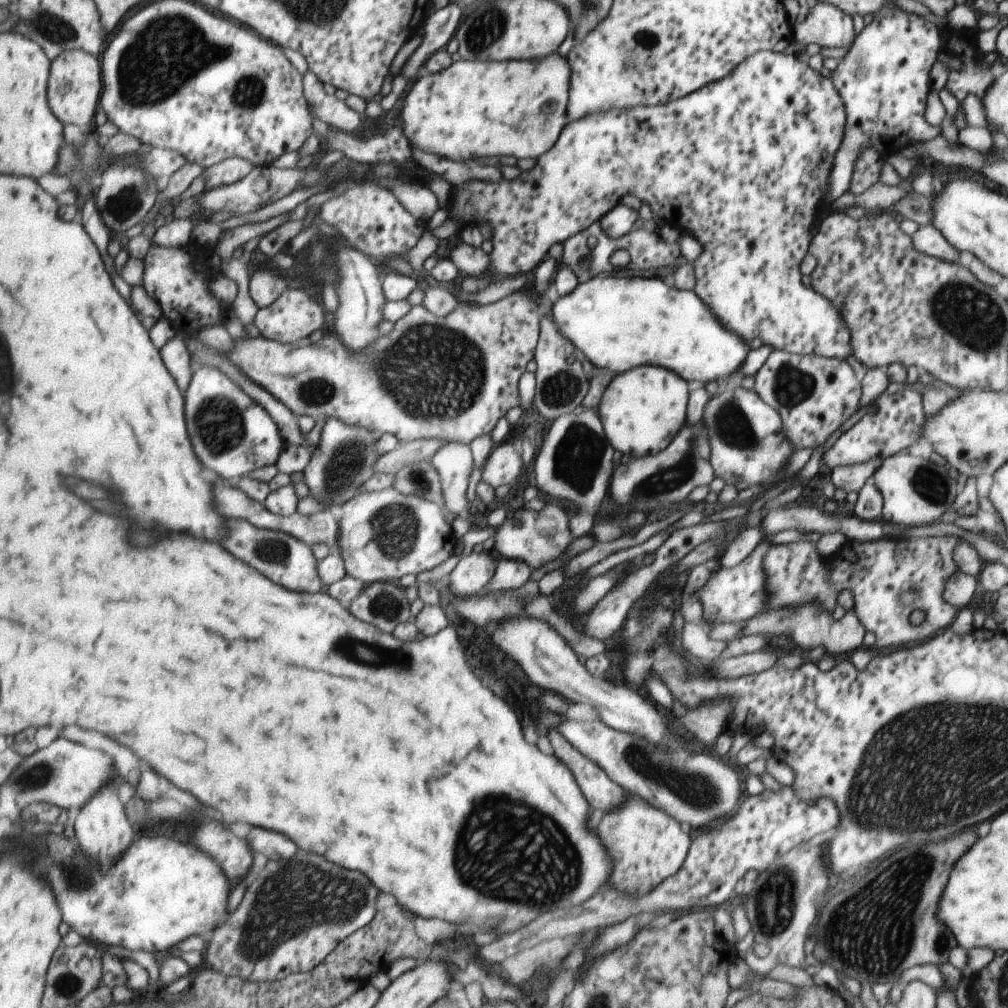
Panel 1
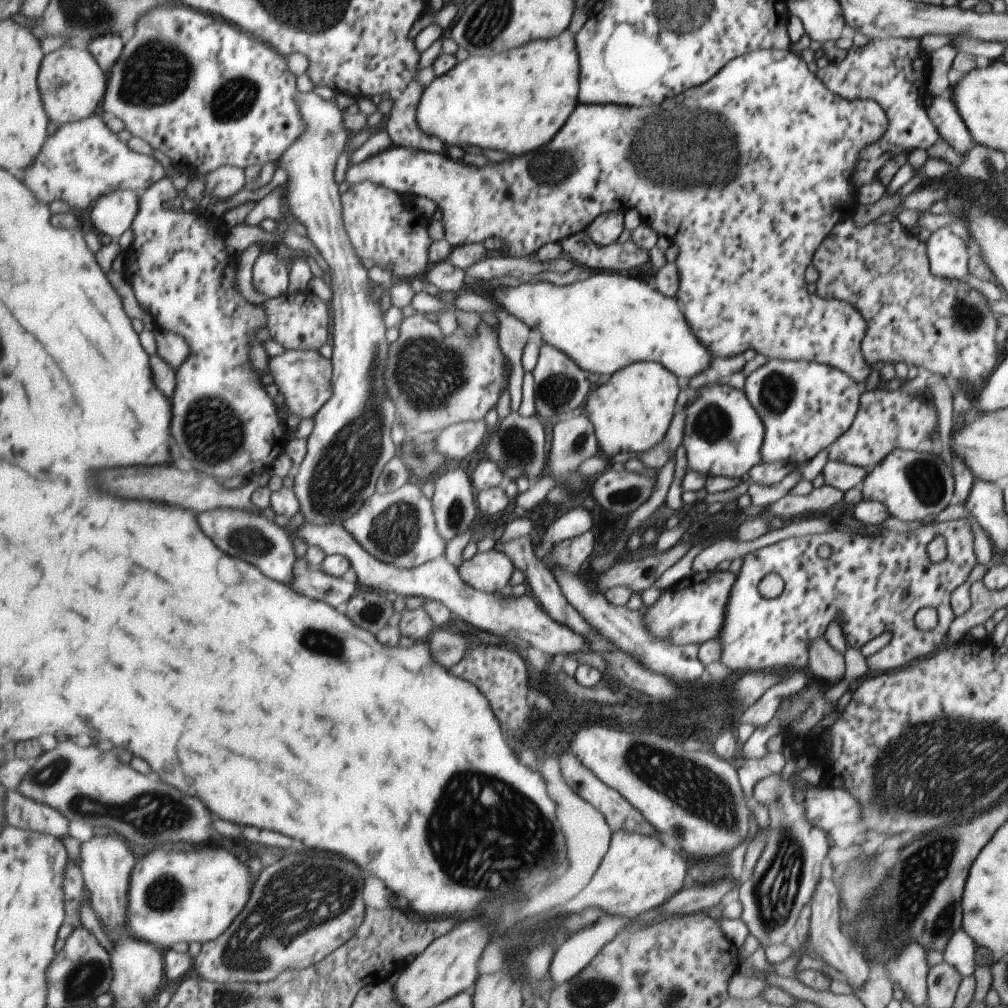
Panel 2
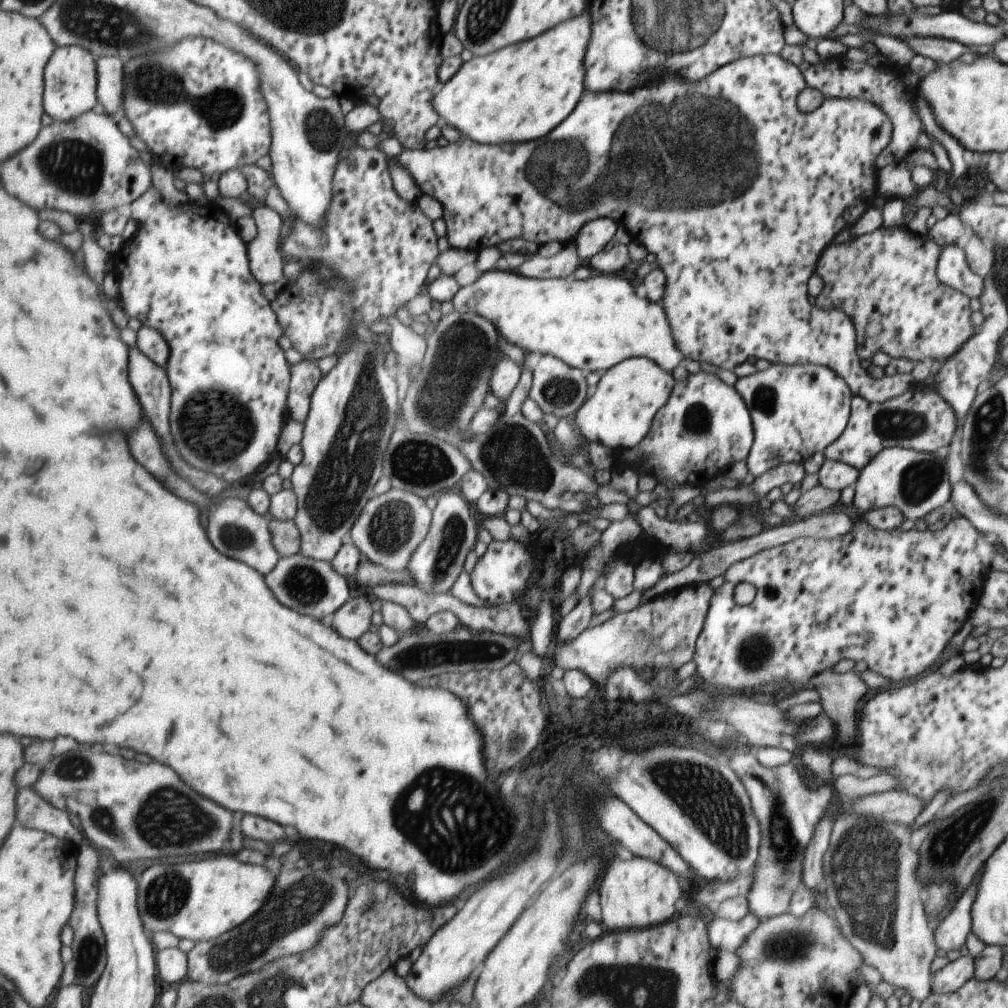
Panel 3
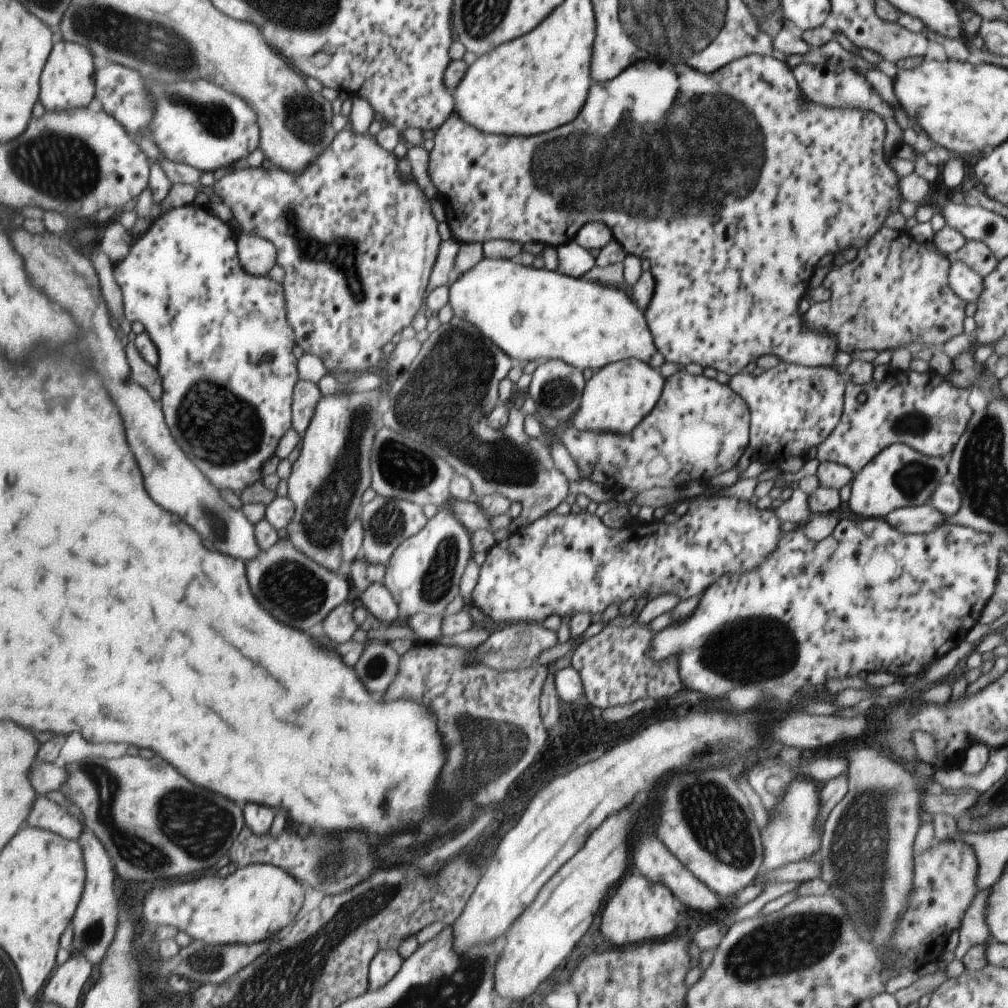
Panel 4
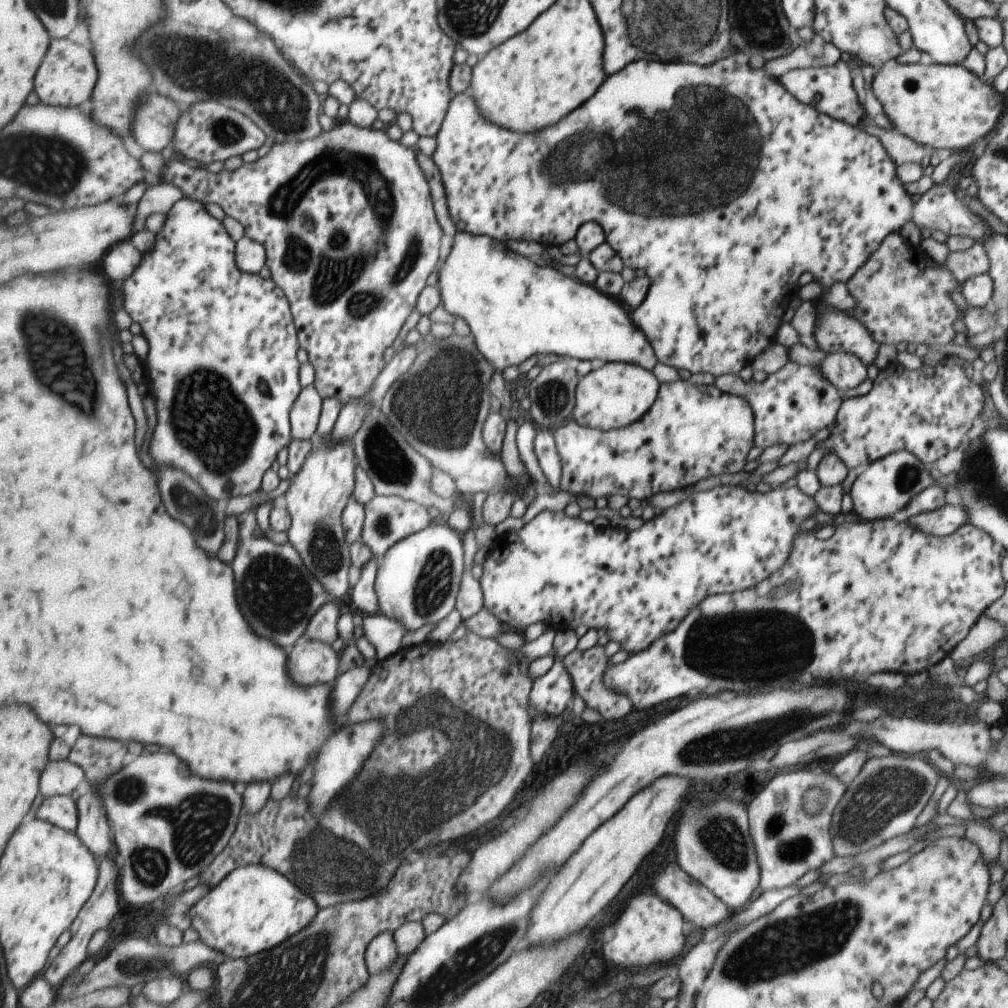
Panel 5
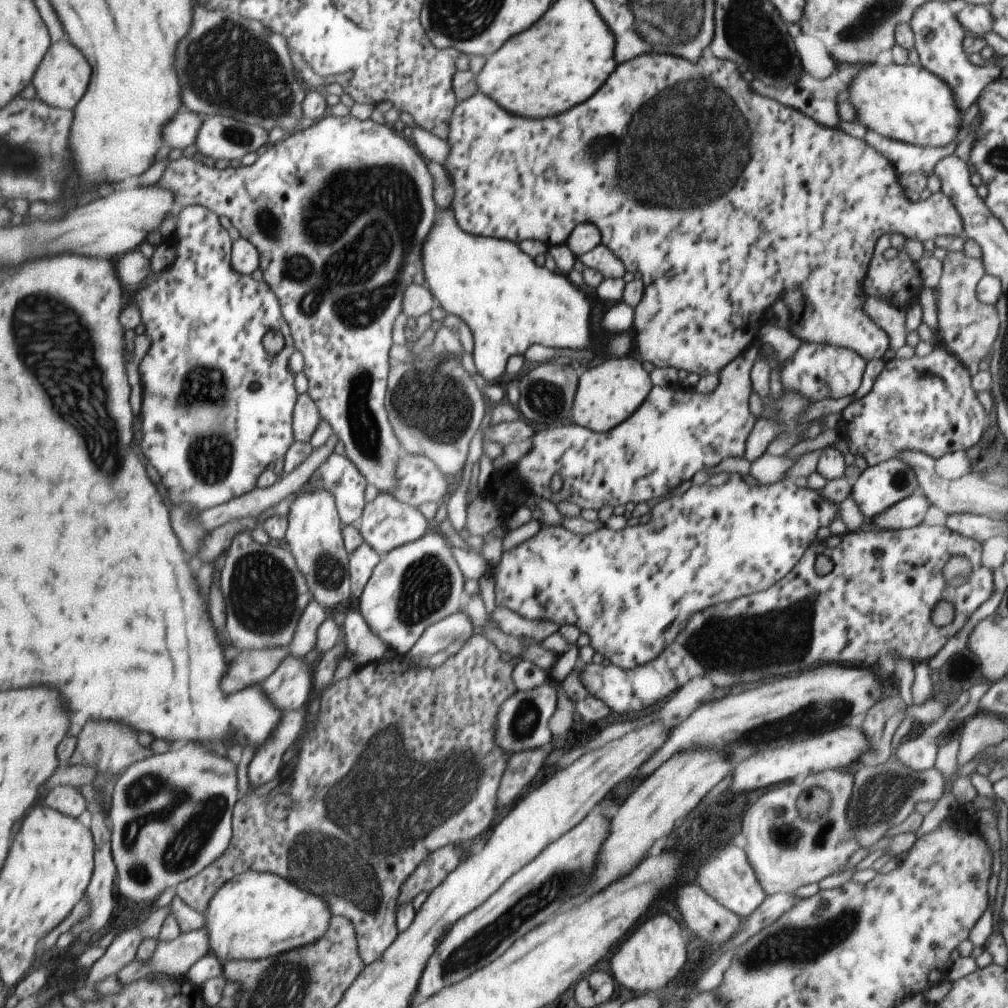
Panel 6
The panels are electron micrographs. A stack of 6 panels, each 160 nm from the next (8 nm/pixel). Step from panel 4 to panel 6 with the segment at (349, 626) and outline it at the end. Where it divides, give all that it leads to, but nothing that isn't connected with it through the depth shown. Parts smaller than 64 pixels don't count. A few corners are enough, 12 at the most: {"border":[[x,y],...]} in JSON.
{"border":[[313,600],[297,627],[289,654],[316,650],[329,610]]}

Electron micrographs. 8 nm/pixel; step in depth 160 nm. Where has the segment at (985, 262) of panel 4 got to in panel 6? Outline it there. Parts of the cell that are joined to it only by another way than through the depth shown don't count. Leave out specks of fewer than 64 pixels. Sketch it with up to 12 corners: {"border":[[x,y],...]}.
{"border":[[948,252],[937,284],[943,344],[967,367],[988,358],[999,313],[976,296],[983,262]]}

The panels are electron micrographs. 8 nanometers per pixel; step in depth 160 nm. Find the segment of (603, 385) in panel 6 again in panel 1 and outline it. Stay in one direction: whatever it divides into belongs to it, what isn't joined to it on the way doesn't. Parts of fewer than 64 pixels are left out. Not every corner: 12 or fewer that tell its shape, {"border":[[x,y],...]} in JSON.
{"border":[[660,365],[613,376],[596,415],[631,458],[685,422],[687,386]]}

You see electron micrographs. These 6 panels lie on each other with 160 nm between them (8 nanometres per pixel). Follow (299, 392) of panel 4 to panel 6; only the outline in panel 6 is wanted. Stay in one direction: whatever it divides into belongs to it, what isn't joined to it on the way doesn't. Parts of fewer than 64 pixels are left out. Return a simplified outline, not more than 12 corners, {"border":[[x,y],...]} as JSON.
{"border":[[308,393],[294,412],[294,436],[309,443],[321,424],[319,406]]}

